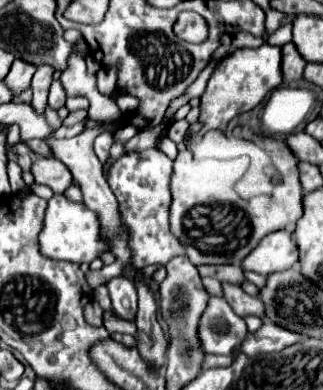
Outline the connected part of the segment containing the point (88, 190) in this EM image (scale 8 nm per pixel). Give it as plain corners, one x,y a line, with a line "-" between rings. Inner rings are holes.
96,126
94,130
86,130
82,134
78,134
76,138
70,138
70,140
54,140
50,138
50,146
54,150
54,156
64,162
68,166
68,170
72,172
74,180
80,184
82,188
82,194
84,194
84,204
96,212
98,216
98,224
100,224
100,234
102,234
102,240
108,244
110,252
116,256
116,260
112,262
112,266
102,266
100,270
89,270
86,273
86,280
90,284
90,288
96,290
98,286
104,286
110,278
116,278
116,276
122,276
124,268
126,266
132,266
132,252
128,248
128,228
124,226
122,222
122,216
120,216
120,208
118,208
118,202
116,202
116,196
112,194
108,182
104,180
102,176
102,164
100,160
96,158
94,150
92,150
92,142
94,138
102,132
102,126

